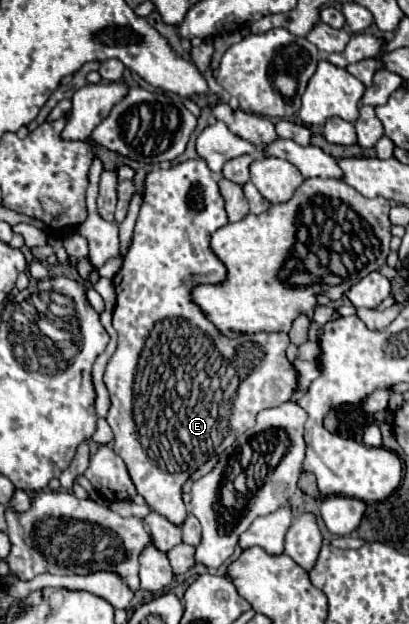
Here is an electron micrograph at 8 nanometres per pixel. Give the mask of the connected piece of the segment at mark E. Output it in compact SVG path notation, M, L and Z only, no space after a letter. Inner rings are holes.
M186 161L169 169L154 165L146 177L144 203L136 219L132 243L120 271L112 279L116 289L112 325L118 333L118 347L108 361L104 385L112 401L106 421L114 433L114 453L124 459L136 491L146 499L150 509L176 525L182 525L188 515L180 491L190 473L210 457L226 451L238 435L254 425L258 411L288 401L298 385L298 373L286 359L286 347L290 345L286 333L242 333L242 337L226 337L190 301L194 285L226 281L226 267L210 249L212 233L226 223L224 199L206 161ZM158 323L162 323L162 333L156 335L156 351L142 351L150 331Z

